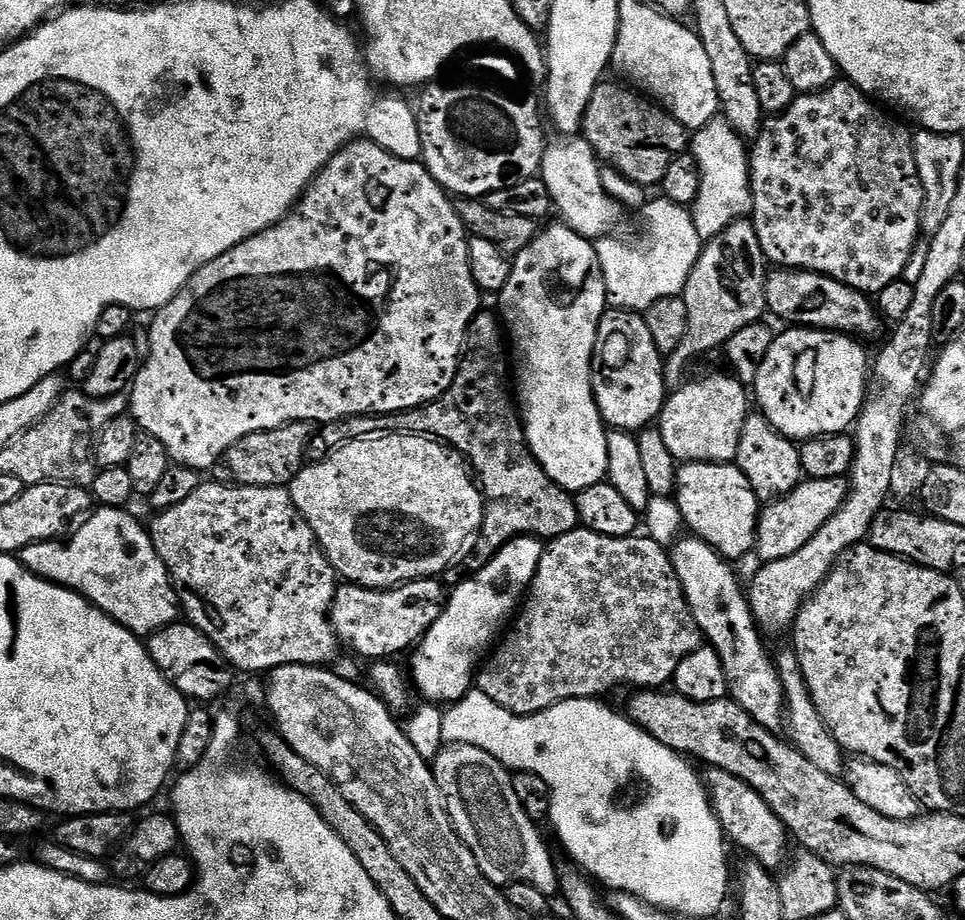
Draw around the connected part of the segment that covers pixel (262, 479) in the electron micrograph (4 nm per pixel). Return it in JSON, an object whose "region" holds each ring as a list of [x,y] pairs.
{"region":[[[296,420],[293,424],[255,432],[234,442],[226,457],[228,472],[233,476],[231,479],[245,488],[283,488],[291,485],[292,479],[306,466],[304,455],[308,452],[312,431],[314,428],[311,423]]]}

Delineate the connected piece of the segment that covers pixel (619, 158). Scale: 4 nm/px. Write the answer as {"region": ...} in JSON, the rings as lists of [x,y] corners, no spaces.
{"region":[[[601,82],[594,90],[594,94],[590,94],[590,102],[586,106],[586,114],[584,115],[583,139],[587,140],[588,145],[596,151],[597,157],[605,165],[608,163],[614,171],[621,172],[630,183],[659,185],[670,162],[674,162],[674,158],[685,155],[690,144],[689,129],[680,125],[659,104],[645,98],[631,87],[623,87],[619,88],[616,84]]]}

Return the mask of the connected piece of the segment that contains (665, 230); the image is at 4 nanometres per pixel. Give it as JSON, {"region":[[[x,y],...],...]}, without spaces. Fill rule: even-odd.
{"region":[[[657,200],[650,201],[644,208],[648,216],[660,215],[653,218],[645,244],[619,240],[616,234],[601,236],[595,241],[596,257],[606,286],[606,298],[613,309],[642,314],[654,306],[658,298],[681,295],[698,262],[702,241],[695,230],[691,211],[683,204]]]}

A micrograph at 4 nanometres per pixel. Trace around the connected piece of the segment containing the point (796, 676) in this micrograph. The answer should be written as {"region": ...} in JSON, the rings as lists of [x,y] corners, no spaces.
{"region":[[[787,650],[779,657],[775,657],[774,663],[780,675],[780,682],[784,688],[784,722],[783,727],[788,728],[787,743],[798,749],[806,758],[810,758],[813,766],[818,766],[822,774],[839,777],[846,768],[846,756],[840,743],[830,734],[826,722],[818,714],[818,708],[814,706],[814,700],[810,698],[810,692],[805,684],[805,678],[800,669],[800,663],[795,651]]]}

